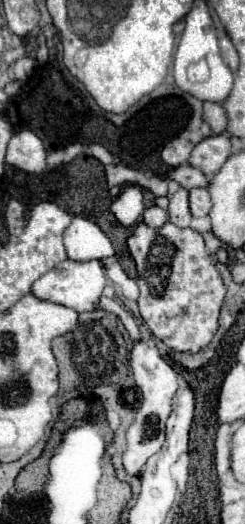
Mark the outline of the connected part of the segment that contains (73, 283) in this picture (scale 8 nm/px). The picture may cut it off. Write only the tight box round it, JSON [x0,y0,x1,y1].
[32,260,106,312]

